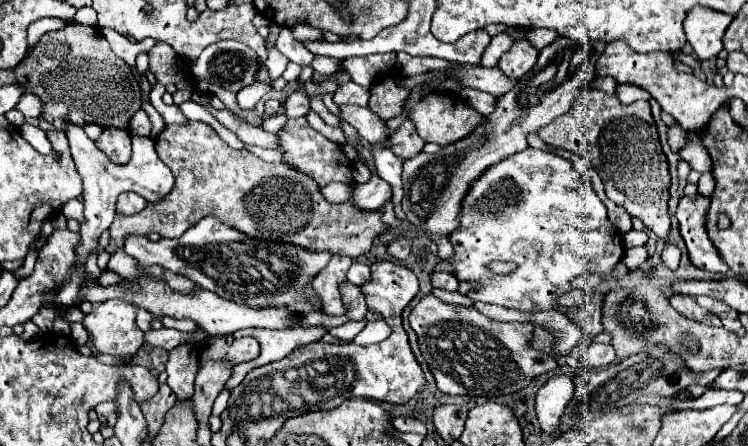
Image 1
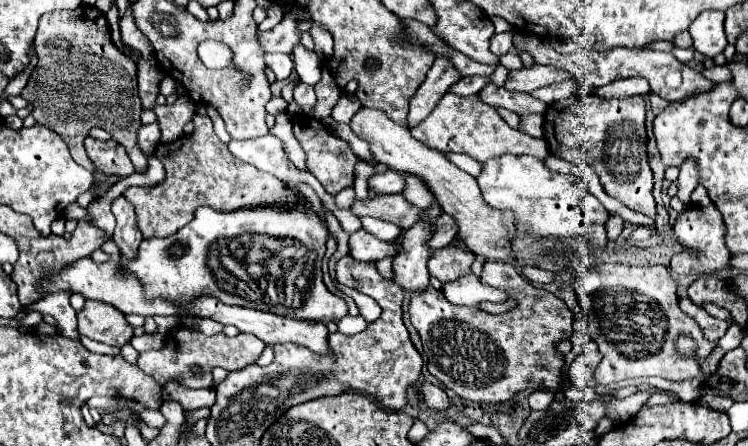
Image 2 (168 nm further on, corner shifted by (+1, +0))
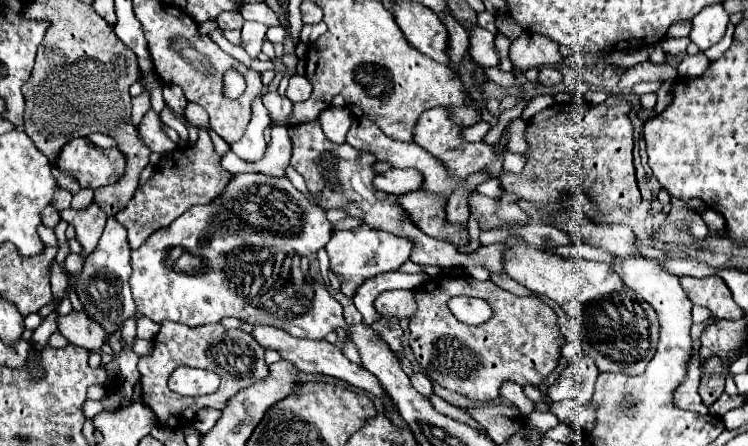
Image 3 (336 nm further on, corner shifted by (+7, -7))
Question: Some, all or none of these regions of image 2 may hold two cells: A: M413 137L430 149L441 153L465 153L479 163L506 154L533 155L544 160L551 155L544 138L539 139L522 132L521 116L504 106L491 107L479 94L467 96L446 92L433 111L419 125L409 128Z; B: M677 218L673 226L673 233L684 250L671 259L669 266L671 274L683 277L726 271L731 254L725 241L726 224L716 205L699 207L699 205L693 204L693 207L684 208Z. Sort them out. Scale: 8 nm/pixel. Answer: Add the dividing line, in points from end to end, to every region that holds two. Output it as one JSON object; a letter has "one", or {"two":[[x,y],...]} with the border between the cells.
{"A":{"two":[[495,107],[497,113],[508,125],[520,130]]},"B":"one"}

